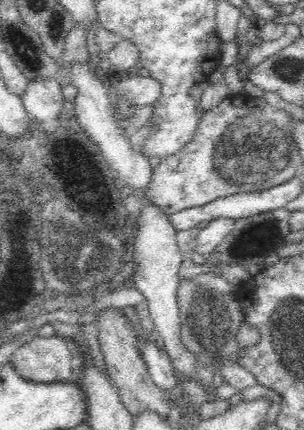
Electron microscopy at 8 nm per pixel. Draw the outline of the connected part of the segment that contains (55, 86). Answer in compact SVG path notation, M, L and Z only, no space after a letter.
M37 77L21 95L27 115L43 127L45 133L57 133L61 129L59 115L63 115L65 99L61 95L61 83L55 77Z

